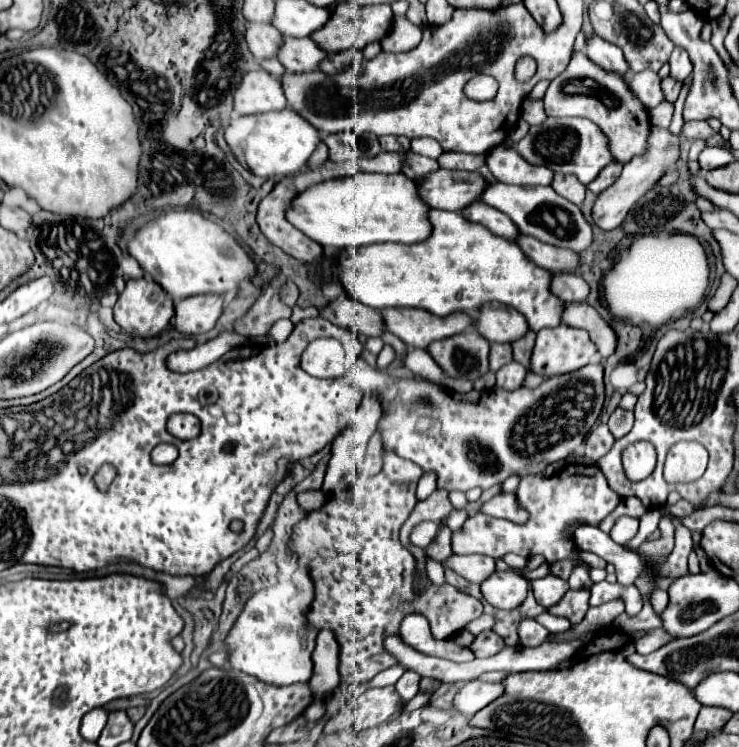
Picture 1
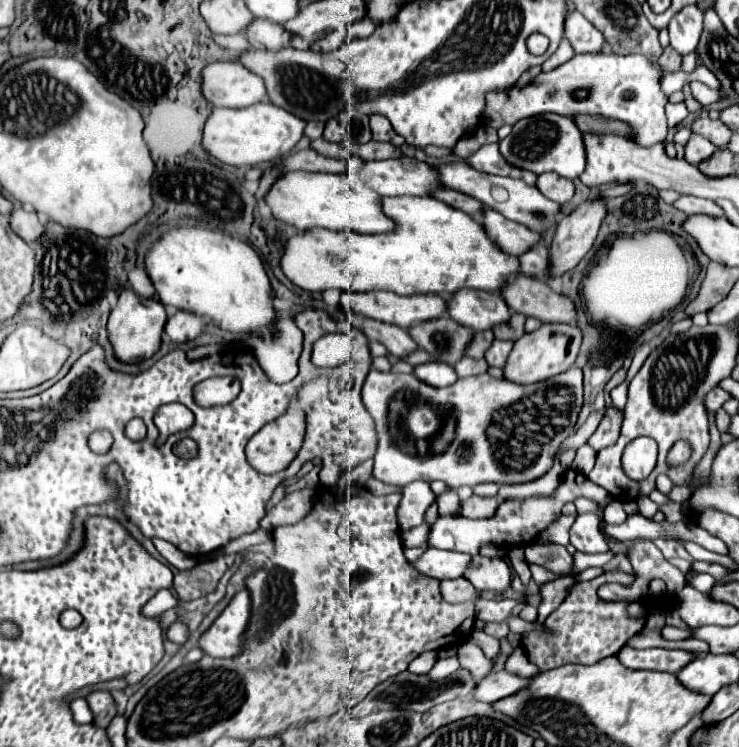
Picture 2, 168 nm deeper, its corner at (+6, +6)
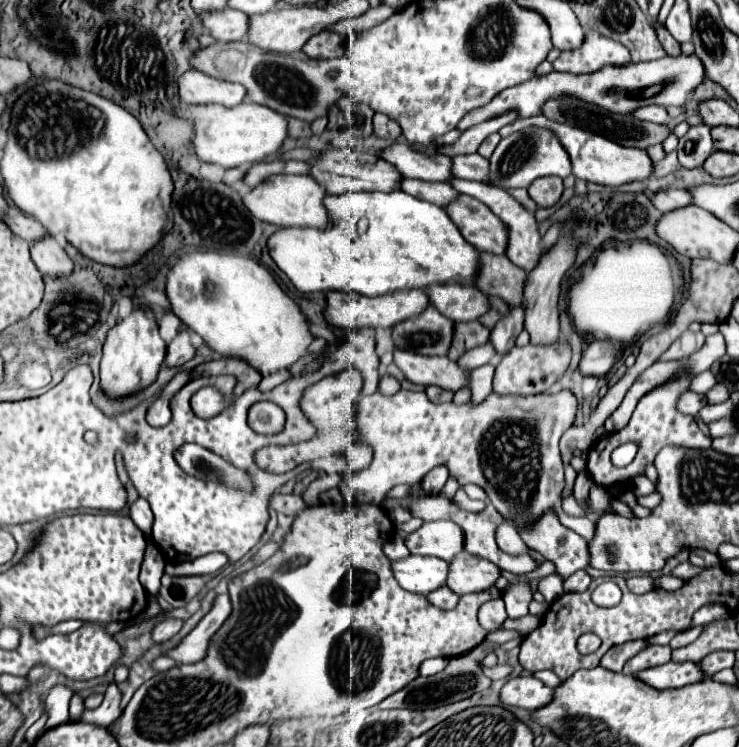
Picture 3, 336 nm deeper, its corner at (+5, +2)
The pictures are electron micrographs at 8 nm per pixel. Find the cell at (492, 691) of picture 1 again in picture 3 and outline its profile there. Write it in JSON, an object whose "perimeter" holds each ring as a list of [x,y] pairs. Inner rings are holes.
{"perimeter":[[[532,675],[508,679],[500,691],[500,703],[504,707],[522,707],[532,711],[548,701],[552,701],[552,689]]]}

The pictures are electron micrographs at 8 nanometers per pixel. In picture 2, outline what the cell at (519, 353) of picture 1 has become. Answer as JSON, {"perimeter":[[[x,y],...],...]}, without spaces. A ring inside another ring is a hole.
{"perimeter":[[[511,313],[511,321],[503,323],[503,325],[495,325],[493,333],[497,339],[519,339],[525,331],[523,331],[523,325],[525,325],[525,315],[519,315],[519,313]]]}

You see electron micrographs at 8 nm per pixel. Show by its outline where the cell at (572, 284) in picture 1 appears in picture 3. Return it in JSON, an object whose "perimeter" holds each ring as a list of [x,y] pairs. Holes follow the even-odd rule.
{"perimeter":[[[454,177],[454,179],[450,181],[450,185],[452,185],[456,191],[460,191],[460,193],[466,193],[466,195],[470,195],[470,197],[480,199],[480,201],[486,203],[496,215],[500,215],[500,219],[502,219],[502,221],[508,225],[508,229],[510,229],[510,241],[508,241],[506,255],[508,255],[508,259],[510,259],[516,267],[520,267],[520,269],[524,269],[524,271],[530,271],[530,269],[534,269],[534,267],[538,265],[538,261],[540,261],[540,257],[542,257],[540,235],[538,235],[536,219],[534,219],[534,215],[532,215],[530,211],[526,211],[514,197],[510,197],[510,195],[508,195],[504,189],[500,189],[500,187],[492,187],[492,185],[486,185],[486,183],[476,183],[476,181],[466,181],[466,179],[458,179],[458,177]]]}

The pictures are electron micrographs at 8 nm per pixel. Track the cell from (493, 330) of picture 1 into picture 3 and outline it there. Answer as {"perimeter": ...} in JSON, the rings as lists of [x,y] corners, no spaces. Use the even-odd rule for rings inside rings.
{"perimeter":[[[436,285],[428,291],[432,305],[452,321],[476,321],[488,313],[488,295],[474,285]]]}

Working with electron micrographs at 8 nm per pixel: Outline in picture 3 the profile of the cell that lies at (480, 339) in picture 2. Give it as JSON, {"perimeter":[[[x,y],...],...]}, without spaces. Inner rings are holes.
{"perimeter":[[[470,321],[470,323],[456,323],[454,329],[454,341],[450,347],[448,357],[452,361],[458,361],[468,349],[474,349],[478,345],[488,343],[490,337],[490,329],[486,329],[484,325],[480,325],[478,321]]]}

